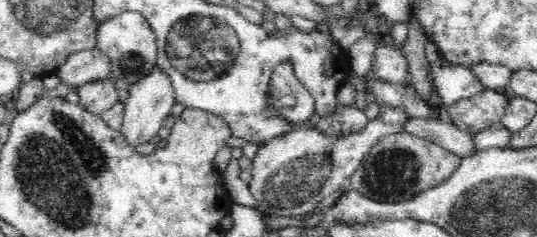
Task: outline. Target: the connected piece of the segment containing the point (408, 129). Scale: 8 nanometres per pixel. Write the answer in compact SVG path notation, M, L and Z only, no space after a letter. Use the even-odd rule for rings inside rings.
M407 117L402 131L419 138L433 140L460 157L468 157L475 153L473 135L454 124L427 122L422 118Z

